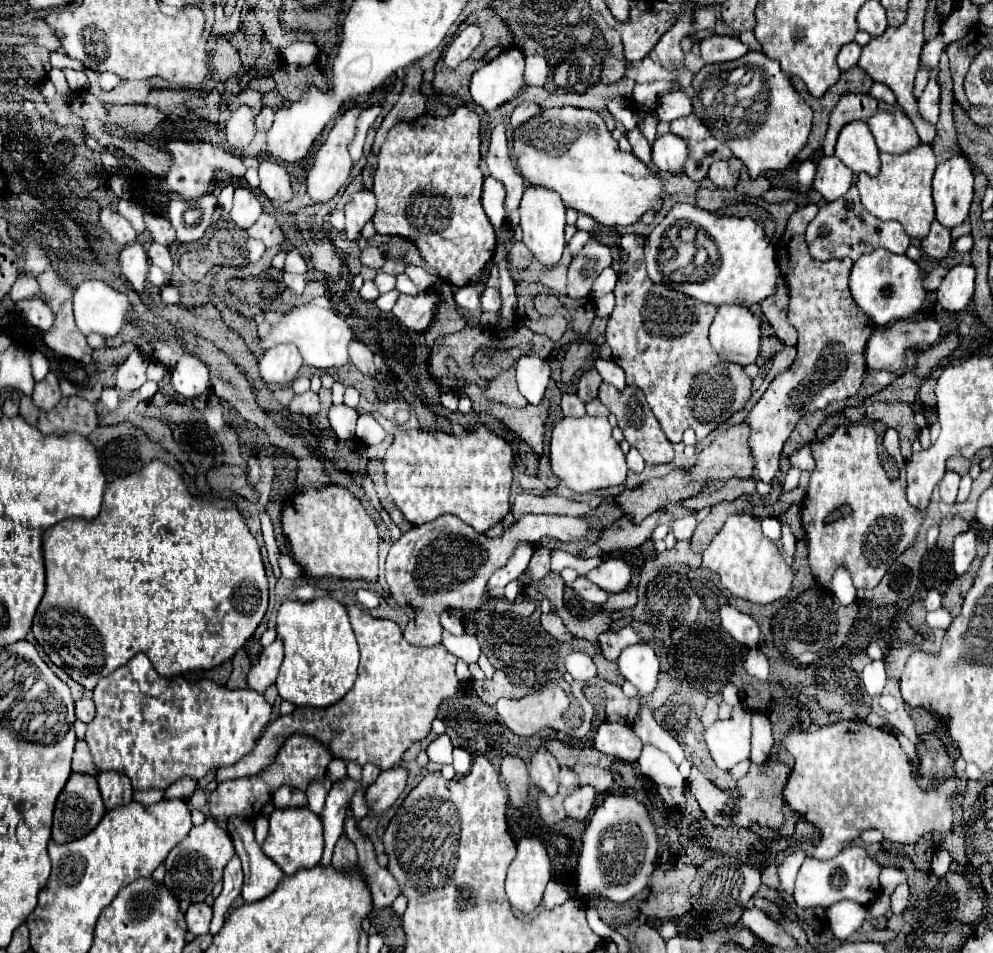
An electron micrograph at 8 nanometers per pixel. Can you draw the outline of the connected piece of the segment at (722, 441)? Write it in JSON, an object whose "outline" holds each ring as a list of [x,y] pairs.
{"outline":[[[746,422],[730,426],[724,434],[716,436],[712,444],[698,454],[698,462],[690,468],[690,476],[694,480],[728,480],[732,476],[748,478],[754,472],[754,456],[750,454],[748,438],[750,438],[750,426],[746,426]]]}

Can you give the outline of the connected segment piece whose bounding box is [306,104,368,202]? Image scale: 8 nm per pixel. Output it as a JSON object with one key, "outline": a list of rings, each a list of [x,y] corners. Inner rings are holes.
{"outline":[[[360,104],[360,106],[354,106],[350,110],[346,110],[330,128],[328,132],[328,138],[324,140],[324,144],[320,146],[316,158],[314,158],[314,166],[312,170],[308,172],[308,180],[306,180],[306,192],[310,196],[310,200],[314,202],[328,202],[336,196],[336,192],[348,182],[350,178],[350,170],[352,170],[352,158],[348,154],[348,144],[354,140],[356,136],[356,124],[358,124],[358,118],[360,114],[368,108],[368,104]]]}

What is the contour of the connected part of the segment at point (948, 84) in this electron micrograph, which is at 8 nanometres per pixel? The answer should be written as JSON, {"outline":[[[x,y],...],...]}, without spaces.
{"outline":[[[942,50],[940,64],[938,64],[938,84],[942,86],[940,120],[936,124],[936,140],[932,142],[932,150],[936,154],[936,160],[942,162],[960,150],[956,146],[956,130],[954,130],[954,118],[952,118],[954,96],[952,96],[952,78],[950,78],[946,50]]]}

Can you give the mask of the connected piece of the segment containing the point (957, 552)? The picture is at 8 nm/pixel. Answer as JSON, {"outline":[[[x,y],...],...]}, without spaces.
{"outline":[[[968,530],[964,534],[958,534],[953,545],[953,569],[958,576],[964,574],[976,556],[976,532]]]}

